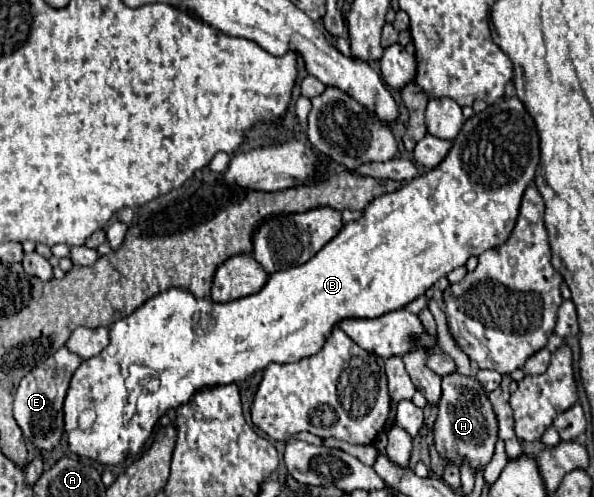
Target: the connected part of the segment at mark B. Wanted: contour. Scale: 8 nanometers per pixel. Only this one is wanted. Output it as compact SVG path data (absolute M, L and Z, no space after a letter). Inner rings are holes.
M517 97L503 99L465 121L461 133L453 141L453 149L439 167L411 179L393 193L373 199L359 221L347 223L339 235L307 263L273 273L259 293L229 303L215 303L213 299L201 297L199 305L191 291L179 287L151 297L143 307L113 323L109 327L109 345L97 357L83 361L73 373L63 405L65 433L71 451L103 465L123 463L143 449L155 423L169 409L187 405L197 391L241 383L257 371L263 371L271 361L295 363L311 357L323 349L327 337L343 319L375 319L389 311L403 309L455 267L465 265L471 255L481 255L485 249L507 241L515 227L523 191L535 177L537 163L539 135L531 115ZM133 363L155 369L159 373L161 387L159 391L147 393L147 401L139 403L135 421L125 427L125 379L129 375L129 365ZM85 409L93 409L97 413L97 419L89 429L79 427L79 415Z

